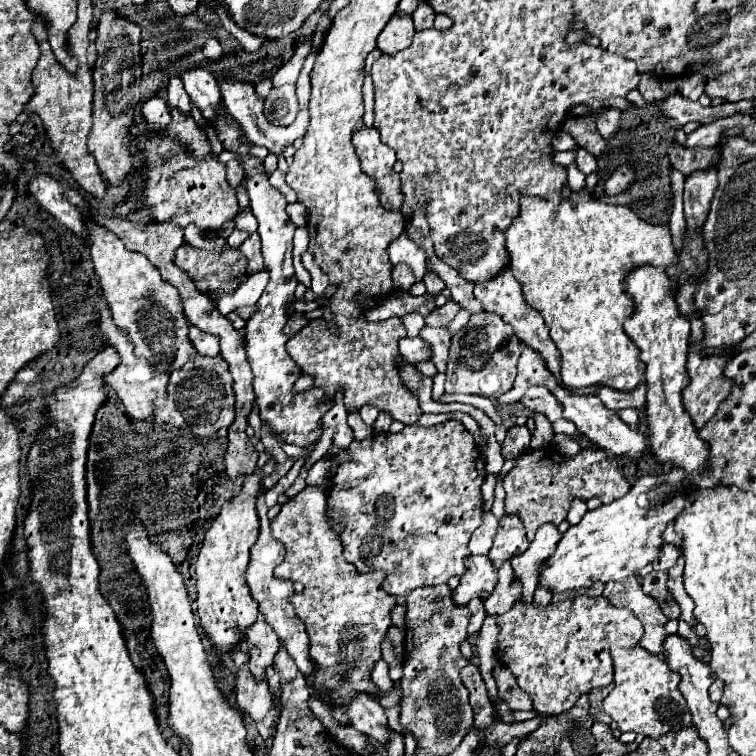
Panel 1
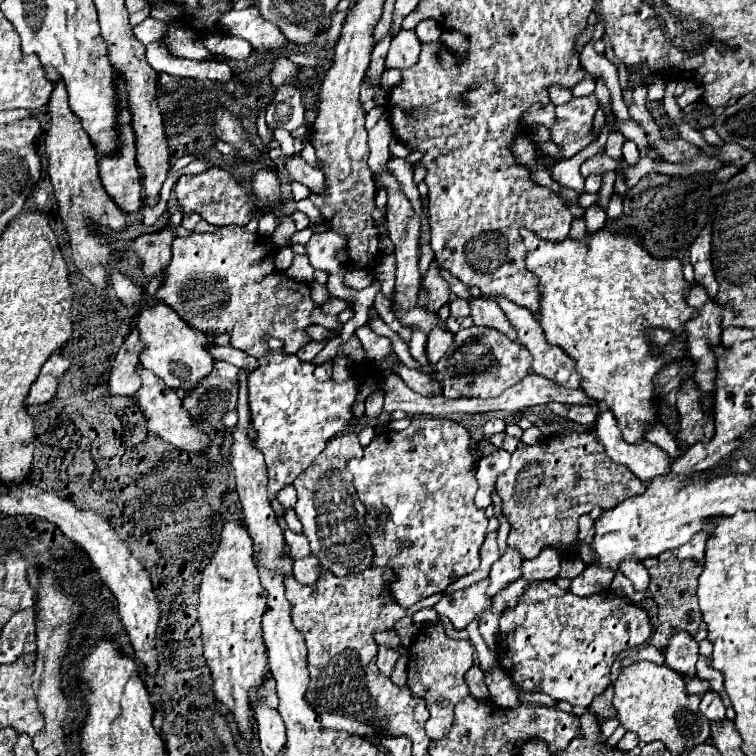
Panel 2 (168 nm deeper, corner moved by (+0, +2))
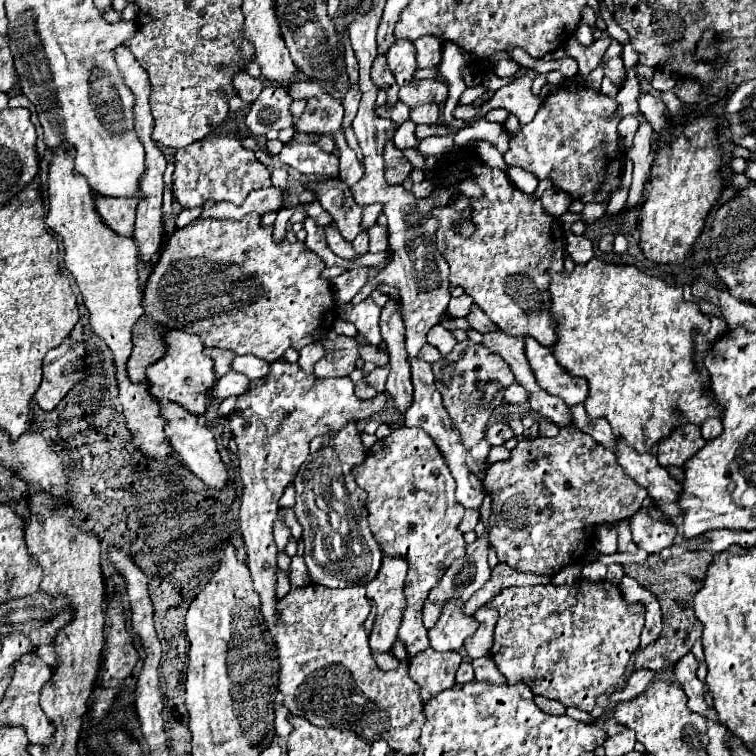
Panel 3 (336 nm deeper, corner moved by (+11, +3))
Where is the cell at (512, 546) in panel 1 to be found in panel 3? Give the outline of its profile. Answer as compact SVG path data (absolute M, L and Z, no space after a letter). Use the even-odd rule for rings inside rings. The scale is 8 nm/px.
M497 564L497 568L493 568L491 578L485 582L485 586L481 590L477 590L471 600L465 602L463 612L465 616L473 616L483 604L487 604L491 598L495 598L501 590L511 588L511 586L533 586L533 584L549 584L551 578L549 576L539 576L539 574L519 574L513 572L513 568L509 568L507 564Z

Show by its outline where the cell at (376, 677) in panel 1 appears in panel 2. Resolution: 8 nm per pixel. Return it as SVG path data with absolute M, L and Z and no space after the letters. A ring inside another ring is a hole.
M380 645L378 647L378 669L382 675L390 677L392 671L394 671L394 665L398 661L398 653L386 645Z

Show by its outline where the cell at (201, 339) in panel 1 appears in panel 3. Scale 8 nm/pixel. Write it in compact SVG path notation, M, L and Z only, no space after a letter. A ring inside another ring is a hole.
M237 356L235 362L233 362L233 370L249 376L251 380L259 380L259 378L265 378L269 374L269 362L257 358L257 356Z

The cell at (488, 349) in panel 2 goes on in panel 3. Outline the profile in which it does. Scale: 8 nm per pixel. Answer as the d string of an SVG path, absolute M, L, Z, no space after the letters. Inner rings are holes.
M461 342L455 346L455 350L439 360L439 364L433 364L435 384L437 390L443 396L443 406L449 412L451 426L459 430L461 442L467 450L477 446L487 430L487 420L493 414L497 406L501 406L505 388L515 382L513 372L501 360L497 354L489 352L489 348L481 344L471 344L465 352L461 352ZM495 400L495 402L493 402Z

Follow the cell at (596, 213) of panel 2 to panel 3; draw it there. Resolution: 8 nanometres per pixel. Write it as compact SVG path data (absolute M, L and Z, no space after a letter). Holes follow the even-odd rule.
M567 236L567 254L575 264L587 264L593 258L591 240L585 236Z

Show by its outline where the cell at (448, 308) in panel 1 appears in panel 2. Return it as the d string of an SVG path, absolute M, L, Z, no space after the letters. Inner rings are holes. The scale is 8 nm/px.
M454 299L450 303L450 316L466 317L470 315L470 307L466 299Z

